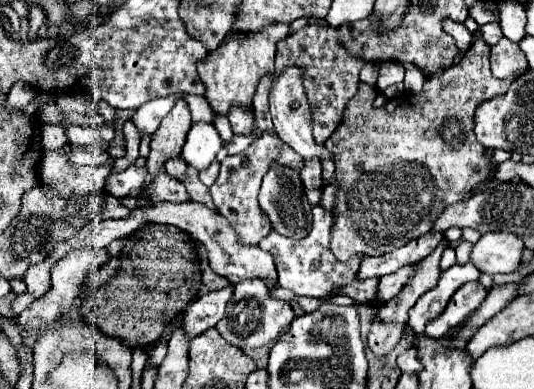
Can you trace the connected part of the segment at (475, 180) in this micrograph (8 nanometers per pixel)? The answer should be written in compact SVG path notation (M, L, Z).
M475 37L471 49L459 63L445 69L441 77L427 77L421 93L415 95L403 91L379 109L373 107L373 87L365 83L359 85L357 95L347 103L345 123L325 143L335 157L333 185L337 187L335 207L331 211L333 229L329 249L339 261L347 261L357 253L369 257L383 255L421 237L431 231L445 205L459 203L469 189L491 177L493 163L475 139L473 113L479 103L505 93L517 77L511 77L511 81L499 81L489 67L489 49L491 47L487 47L481 37Z

